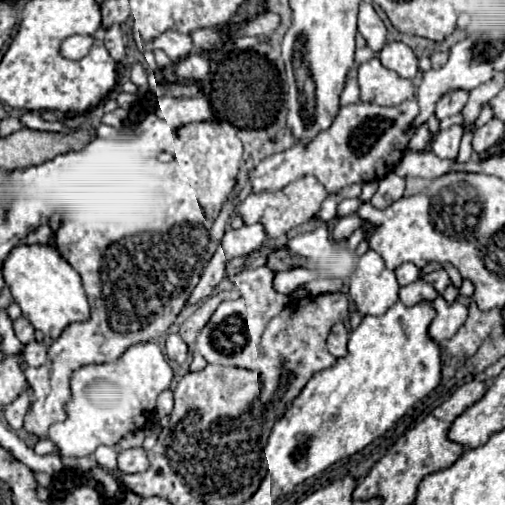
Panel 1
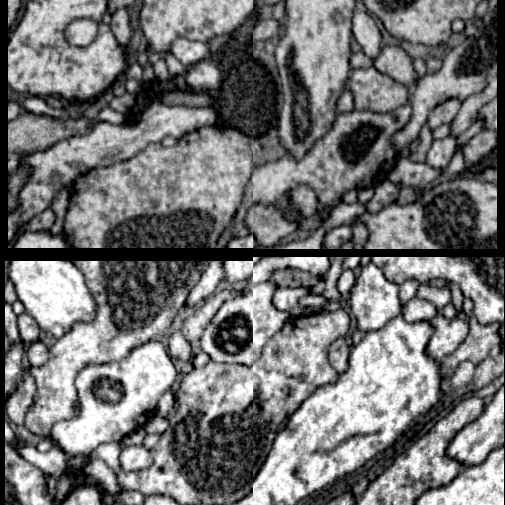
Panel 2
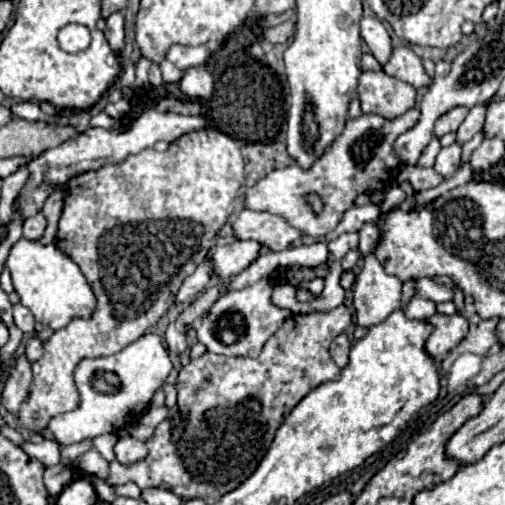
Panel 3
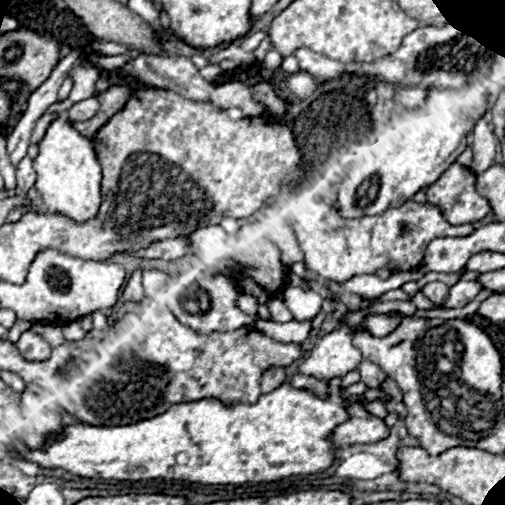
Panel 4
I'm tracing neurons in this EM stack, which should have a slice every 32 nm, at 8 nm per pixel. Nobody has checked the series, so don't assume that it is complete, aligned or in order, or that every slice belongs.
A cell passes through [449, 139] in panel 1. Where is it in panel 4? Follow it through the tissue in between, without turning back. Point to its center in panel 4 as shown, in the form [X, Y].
[464, 292]

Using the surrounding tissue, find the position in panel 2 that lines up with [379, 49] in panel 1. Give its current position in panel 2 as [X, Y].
[373, 56]

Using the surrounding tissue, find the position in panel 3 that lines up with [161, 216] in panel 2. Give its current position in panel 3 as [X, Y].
[153, 221]

